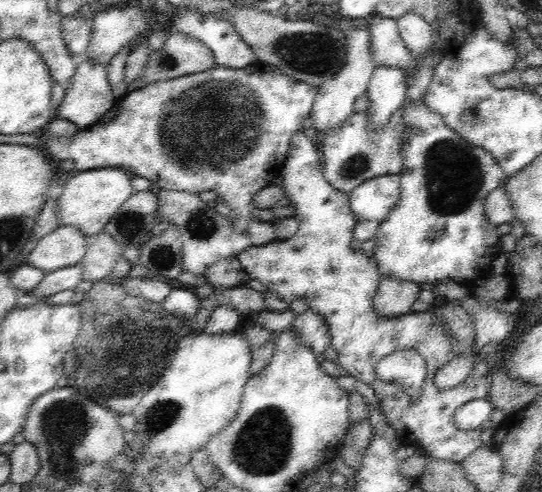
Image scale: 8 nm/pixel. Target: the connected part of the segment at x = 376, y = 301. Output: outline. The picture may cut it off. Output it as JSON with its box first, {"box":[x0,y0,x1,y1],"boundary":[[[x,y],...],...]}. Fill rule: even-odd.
{"box":[372,277,422,318],"boundary":[[[382,277],[372,298],[374,310],[385,318],[407,317],[422,285],[392,277]]]}

